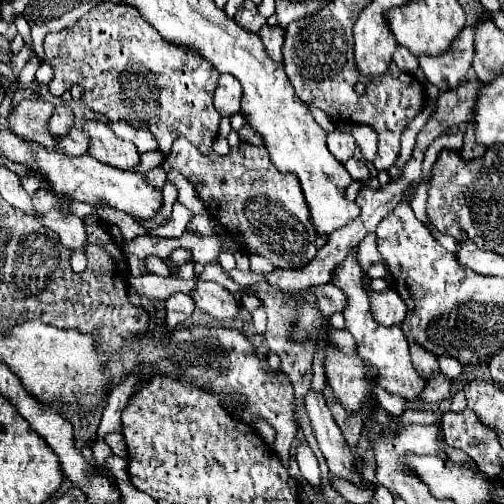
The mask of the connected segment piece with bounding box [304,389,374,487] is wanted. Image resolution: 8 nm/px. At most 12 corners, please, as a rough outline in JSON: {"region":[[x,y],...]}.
{"region":[[310,389],[304,407],[334,477],[374,487],[354,471],[354,457],[324,397]]}

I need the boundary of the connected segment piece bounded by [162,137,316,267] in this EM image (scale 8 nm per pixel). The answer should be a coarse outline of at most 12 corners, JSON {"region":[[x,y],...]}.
{"region":[[178,137],[162,167],[276,267],[314,259],[308,203],[268,149],[202,155]]}

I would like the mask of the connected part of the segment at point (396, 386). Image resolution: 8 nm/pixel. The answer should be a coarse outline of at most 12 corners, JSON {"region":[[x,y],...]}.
{"region":[[356,249],[334,271],[348,295],[344,319],[376,383],[422,403],[412,367],[400,327],[372,319]]}

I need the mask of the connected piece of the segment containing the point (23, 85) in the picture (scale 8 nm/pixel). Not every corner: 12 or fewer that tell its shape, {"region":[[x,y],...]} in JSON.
{"region":[[38,57],[28,61],[20,71],[16,89],[28,89],[34,83],[34,73],[40,65]]}

